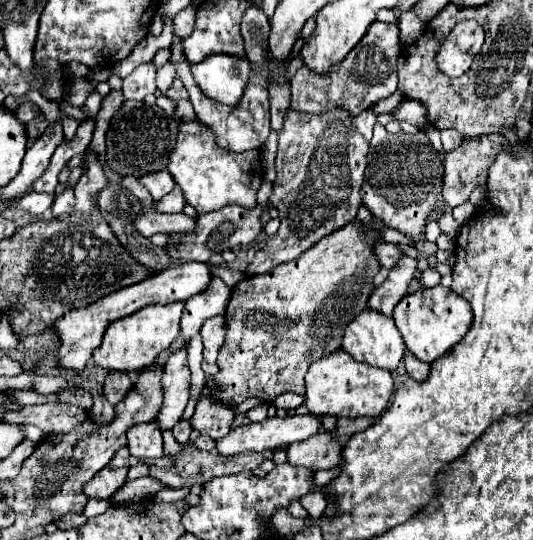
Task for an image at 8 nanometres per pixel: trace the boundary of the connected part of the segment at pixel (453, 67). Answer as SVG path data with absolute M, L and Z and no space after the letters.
M461 21L447 35L437 51L441 69L449 77L461 77L473 63L475 55L481 51L485 33L477 21Z

